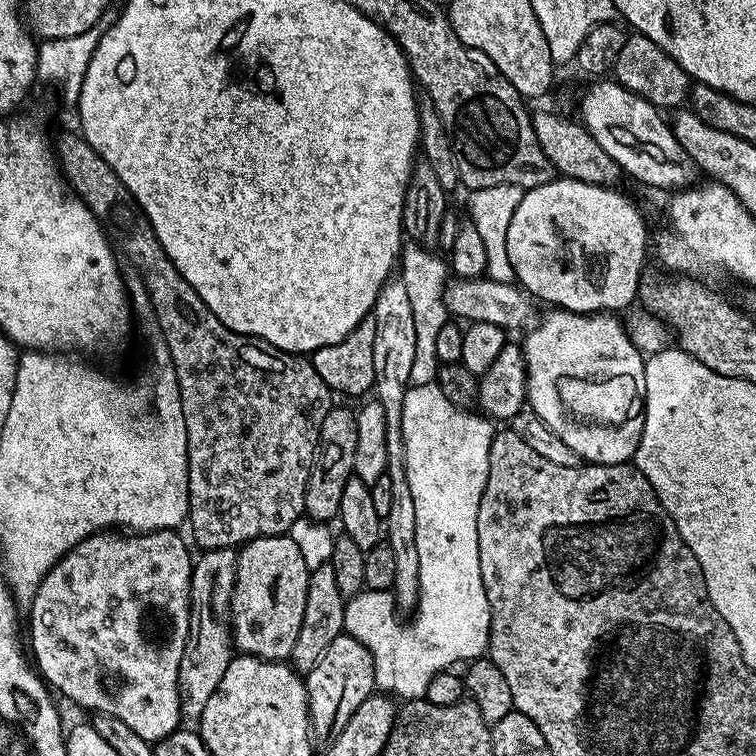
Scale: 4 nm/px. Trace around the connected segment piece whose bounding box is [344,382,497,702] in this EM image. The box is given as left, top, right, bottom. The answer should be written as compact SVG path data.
M434 382L411 385L404 393L404 469L406 482L410 482L410 498L414 498L414 534L420 567L420 601L414 609L416 617L409 624L400 621L401 613L391 591L365 590L351 597L344 606L344 632L353 636L372 655L376 688L401 701L423 701L426 686L430 686L430 678L434 678L436 672L451 669L459 660L481 659L487 653L492 619L486 590L482 586L482 566L478 562L478 502L482 502L482 490L490 470L490 442L496 434L497 429L489 417L455 408Z

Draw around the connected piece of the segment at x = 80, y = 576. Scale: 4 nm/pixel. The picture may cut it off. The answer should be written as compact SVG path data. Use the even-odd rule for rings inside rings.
M105 530L96 533L94 536L86 537L86 539L84 539L82 542L78 542L78 546L76 548L71 548L70 551L67 552L67 554L62 557L62 559L57 562L57 564L54 565L52 569L50 569L50 571L46 574L46 578L42 578L42 582L38 586L38 594L34 594L34 598L32 599L32 607L30 609L30 615L32 615L32 617L30 617L29 620L27 617L26 620L27 627L28 624L30 627L32 627L32 648L30 644L31 659L34 661L34 667L36 671L44 677L44 683L48 685L49 689L55 690L57 693L60 691L66 699L73 700L73 702L76 703L80 708L89 708L89 713L113 716L122 722L126 722L126 726L130 726L130 730L134 730L134 734L138 734L138 738L142 738L143 740L147 740L149 742L155 742L161 740L162 738L166 738L171 732L177 731L177 729L179 729L182 724L180 719L180 695L178 694L178 666L182 666L182 650L188 641L188 619L192 613L192 599L190 598L190 578L192 577L194 556L193 553L188 553L188 548L186 545L184 545L183 538L176 535L180 534L177 534L172 530L165 530L162 532L142 532L139 534L121 534L116 530Z

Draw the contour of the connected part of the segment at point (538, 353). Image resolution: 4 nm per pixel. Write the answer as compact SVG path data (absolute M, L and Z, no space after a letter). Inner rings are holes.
M552 310L549 312L552 313L540 325L537 323L527 333L529 336L525 340L522 340L524 368L528 371L527 407L534 414L538 414L538 418L542 418L542 422L546 422L546 426L550 426L550 430L554 430L554 434L558 434L558 438L562 438L562 442L566 442L566 446L570 446L570 450L574 450L574 454L578 454L581 461L589 464L629 463L635 457L636 447L639 446L640 439L644 433L644 395L646 394L646 374L644 373L644 361L646 357L644 353L640 352L634 346L634 342L628 336L627 327L621 321L619 324L615 320L617 318L615 315L566 312L563 310Z

